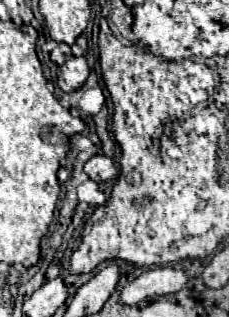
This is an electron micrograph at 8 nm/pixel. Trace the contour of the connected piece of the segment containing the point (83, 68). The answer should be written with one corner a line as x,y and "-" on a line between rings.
83,56
79,58
71,58
67,60
61,68
59,68
59,76
57,76
57,84
63,92
71,92
71,90
77,90
85,84
89,76
89,66
87,66
87,60

